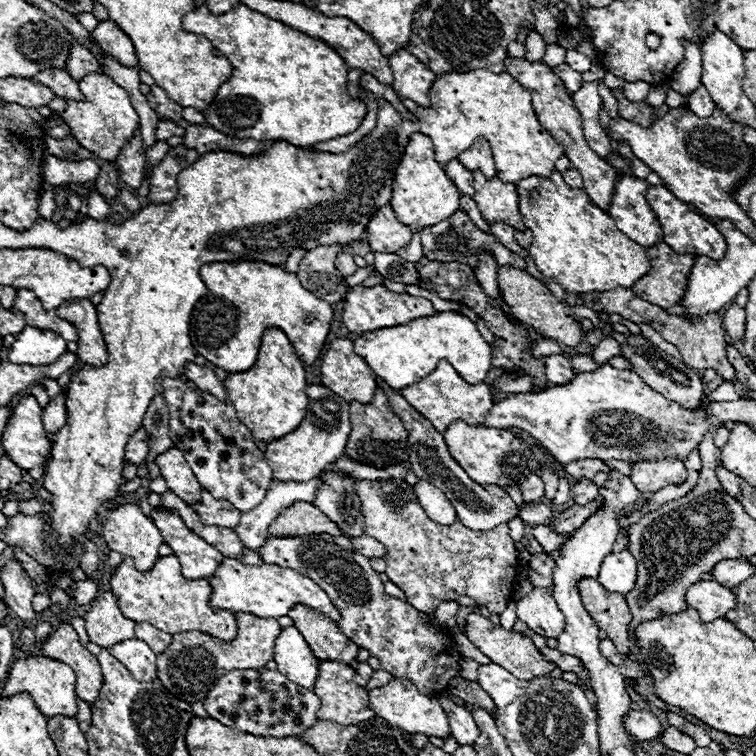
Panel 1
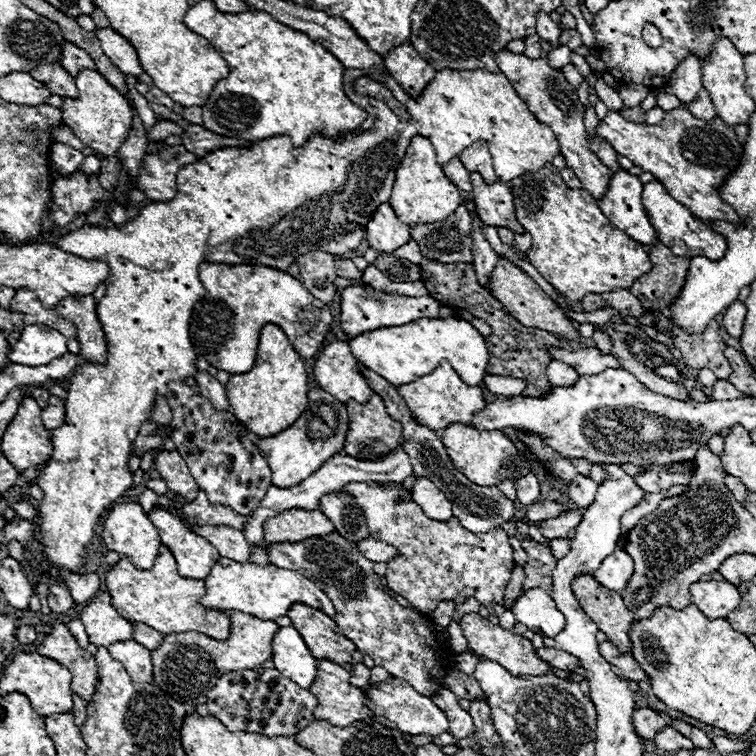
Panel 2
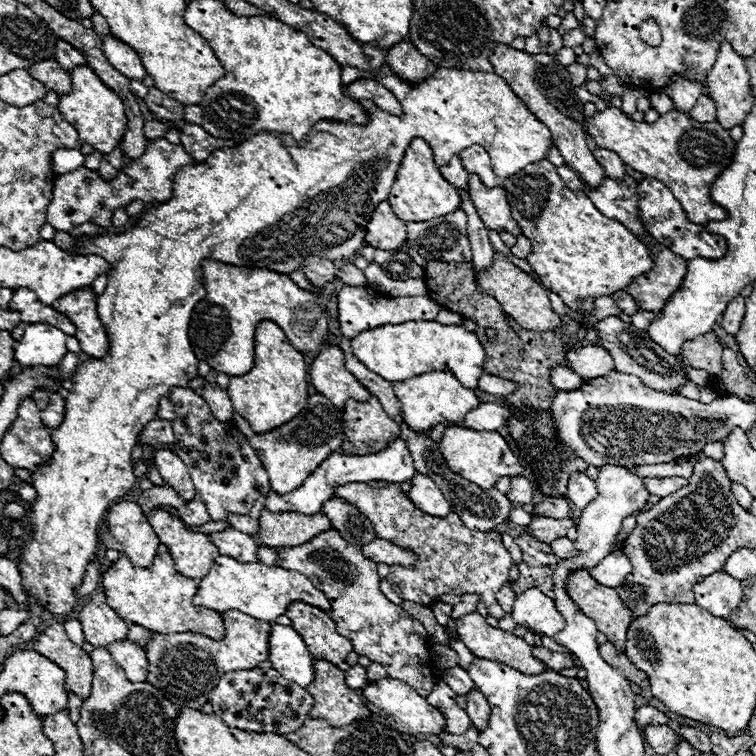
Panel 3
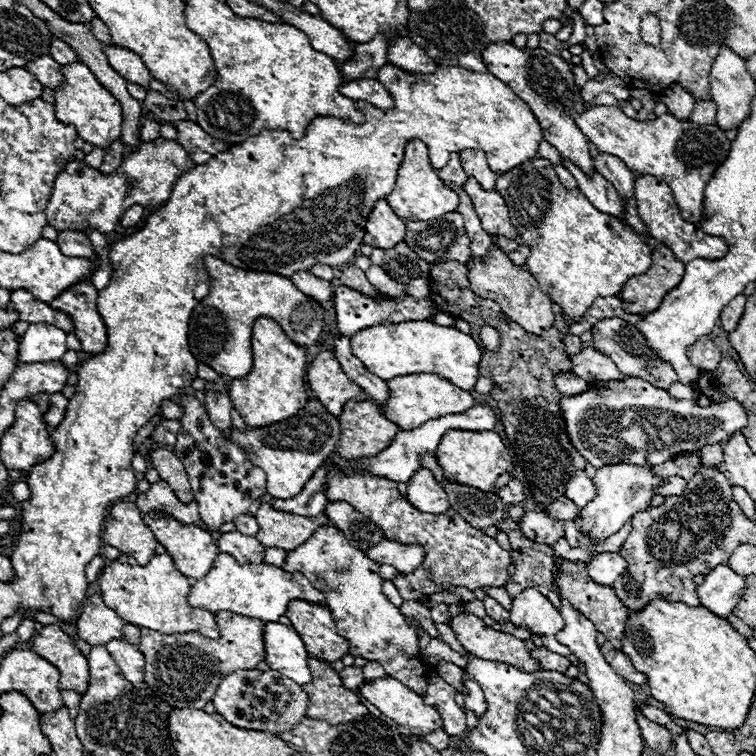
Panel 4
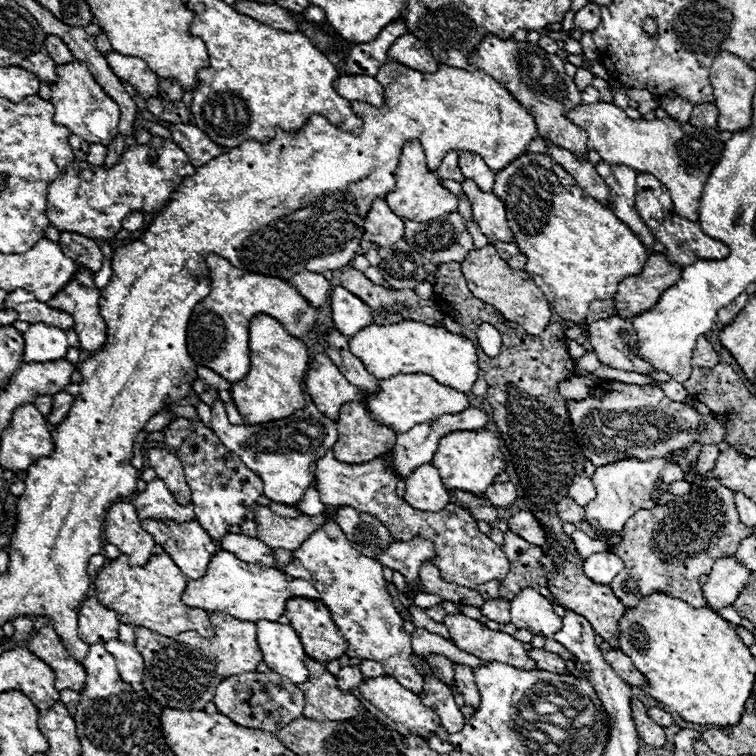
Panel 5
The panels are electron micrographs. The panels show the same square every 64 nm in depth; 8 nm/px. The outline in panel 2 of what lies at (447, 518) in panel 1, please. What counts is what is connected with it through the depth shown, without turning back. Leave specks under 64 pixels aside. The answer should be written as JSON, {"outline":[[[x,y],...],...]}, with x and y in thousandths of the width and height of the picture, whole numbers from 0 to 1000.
{"outline":[[[550,632],[548,646],[542,648],[545,661],[561,675],[561,680],[571,688],[593,688],[598,683],[598,667],[590,656],[577,646],[574,638],[563,632]]]}

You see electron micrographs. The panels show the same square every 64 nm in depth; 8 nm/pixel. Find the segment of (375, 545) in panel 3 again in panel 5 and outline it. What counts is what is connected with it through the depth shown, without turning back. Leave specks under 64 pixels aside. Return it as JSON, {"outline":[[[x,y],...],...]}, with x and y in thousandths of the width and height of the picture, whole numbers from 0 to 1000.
{"outline":[[[550,709],[540,717],[516,720],[513,728],[497,735],[497,741],[503,741],[503,746],[516,754],[532,757],[537,765],[537,772],[548,775],[553,770],[556,746],[569,735],[574,735],[574,720],[561,709]]]}

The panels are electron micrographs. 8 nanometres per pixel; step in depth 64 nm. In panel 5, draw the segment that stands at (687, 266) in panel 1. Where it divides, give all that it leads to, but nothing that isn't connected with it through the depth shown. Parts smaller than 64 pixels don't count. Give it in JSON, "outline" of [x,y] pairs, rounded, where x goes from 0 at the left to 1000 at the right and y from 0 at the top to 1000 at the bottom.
{"outline":[[[876,333],[857,339],[857,349],[847,365],[831,365],[820,373],[812,392],[815,415],[820,421],[836,421],[860,410],[873,389],[899,370],[899,354],[889,352]]]}

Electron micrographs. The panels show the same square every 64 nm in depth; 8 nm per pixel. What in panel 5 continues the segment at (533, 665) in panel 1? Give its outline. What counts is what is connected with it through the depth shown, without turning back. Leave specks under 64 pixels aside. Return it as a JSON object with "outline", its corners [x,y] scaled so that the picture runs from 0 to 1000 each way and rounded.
{"outline":[[[593,812],[585,823],[593,836],[601,854],[611,862],[627,865],[635,873],[646,876],[667,876],[680,884],[709,884],[704,870],[698,870],[698,862],[693,860],[690,849],[680,847],[675,839],[661,833],[648,833],[640,825],[635,825],[627,817],[616,817],[611,812]]]}

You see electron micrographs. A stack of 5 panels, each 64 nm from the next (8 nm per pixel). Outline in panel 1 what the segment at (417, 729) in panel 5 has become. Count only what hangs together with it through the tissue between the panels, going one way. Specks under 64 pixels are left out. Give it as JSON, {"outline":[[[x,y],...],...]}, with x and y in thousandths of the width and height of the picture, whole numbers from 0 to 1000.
{"outline":[[[521,897],[519,902],[513,902],[503,910],[495,910],[487,918],[488,934],[497,947],[513,952],[516,958],[524,958],[526,963],[532,963],[542,971],[561,971],[561,974],[577,974],[577,976],[587,976],[595,971],[593,947],[585,939],[585,934],[579,931],[579,926],[574,921],[563,921],[563,918],[553,915],[553,910],[537,897]]]}

